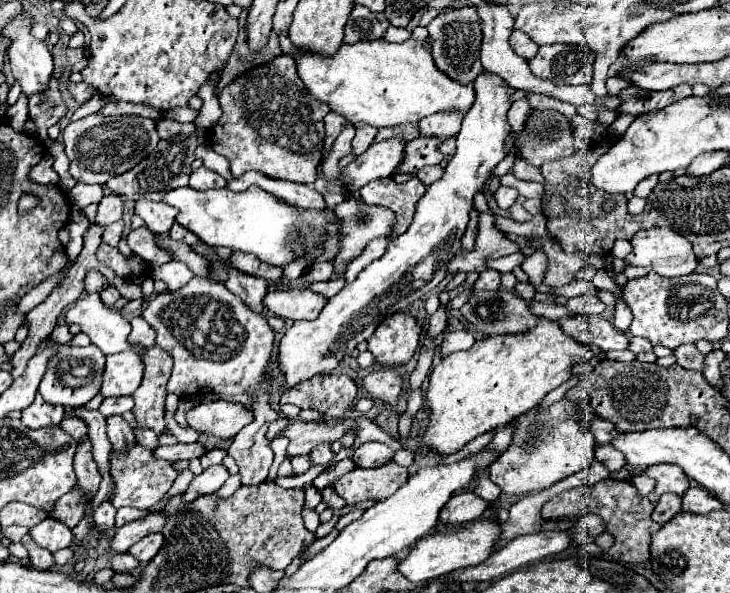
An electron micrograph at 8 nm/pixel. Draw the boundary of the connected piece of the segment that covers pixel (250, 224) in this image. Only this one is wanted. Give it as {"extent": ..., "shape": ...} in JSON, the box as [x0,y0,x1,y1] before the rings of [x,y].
{"extent":[165,187,331,267],"shape":[[[181,187],[167,193],[165,201],[179,209],[177,223],[195,233],[203,243],[211,247],[229,247],[231,251],[253,253],[261,261],[277,267],[285,267],[297,259],[291,251],[293,247],[285,245],[285,239],[293,229],[299,229],[307,239],[307,253],[303,257],[319,257],[323,249],[317,249],[315,243],[319,241],[319,237],[323,241],[327,239],[325,225],[331,217],[331,211],[327,209],[321,213],[309,213],[305,209],[291,207],[279,201],[275,195],[263,191],[261,187],[249,187],[243,193],[235,193],[227,187],[217,191],[195,191],[191,187]]]}

